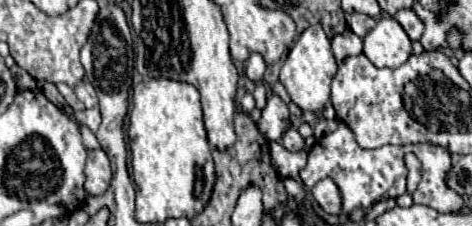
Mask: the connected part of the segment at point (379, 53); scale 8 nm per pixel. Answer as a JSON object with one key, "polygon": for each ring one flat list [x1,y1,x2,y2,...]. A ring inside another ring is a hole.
{"polygon":[[384,17,364,37,364,55,376,67,396,69,412,55,412,41,394,17]]}

